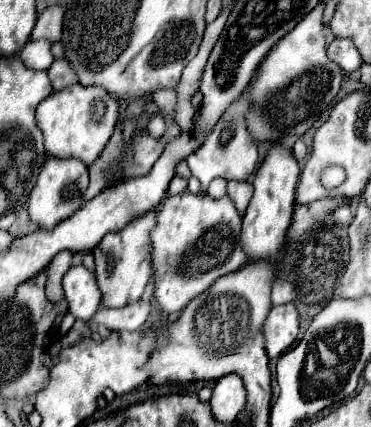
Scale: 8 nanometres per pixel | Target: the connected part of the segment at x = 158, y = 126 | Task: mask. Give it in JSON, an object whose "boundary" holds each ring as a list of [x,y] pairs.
{"boundary":[[[154,115],[148,123],[148,135],[154,139],[160,139],[164,135],[164,119],[160,115]]]}

